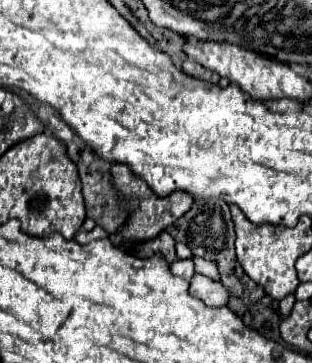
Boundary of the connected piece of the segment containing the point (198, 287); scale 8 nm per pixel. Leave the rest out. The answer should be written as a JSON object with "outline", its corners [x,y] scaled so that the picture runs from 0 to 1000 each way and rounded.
{"outline":[[[635,752],[609,774],[609,813],[654,829],[667,846],[718,846],[731,835],[731,802],[718,785]]]}

